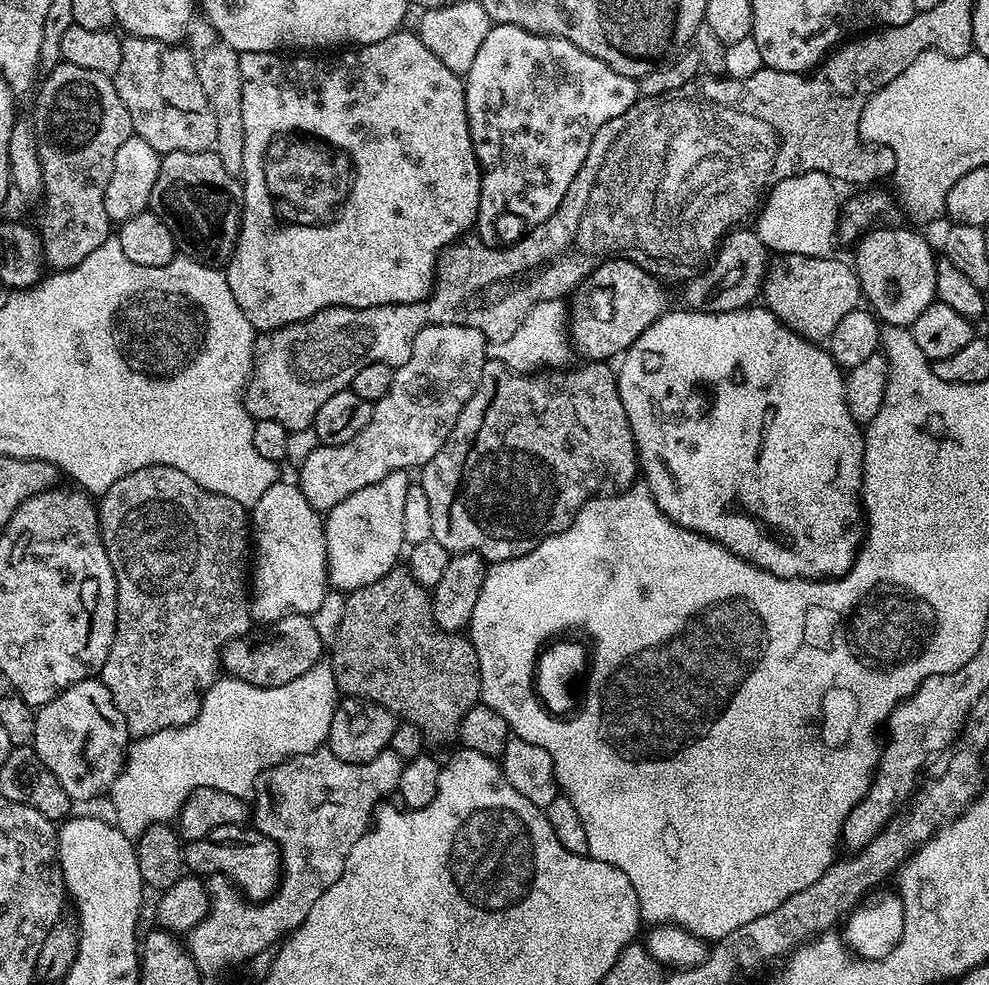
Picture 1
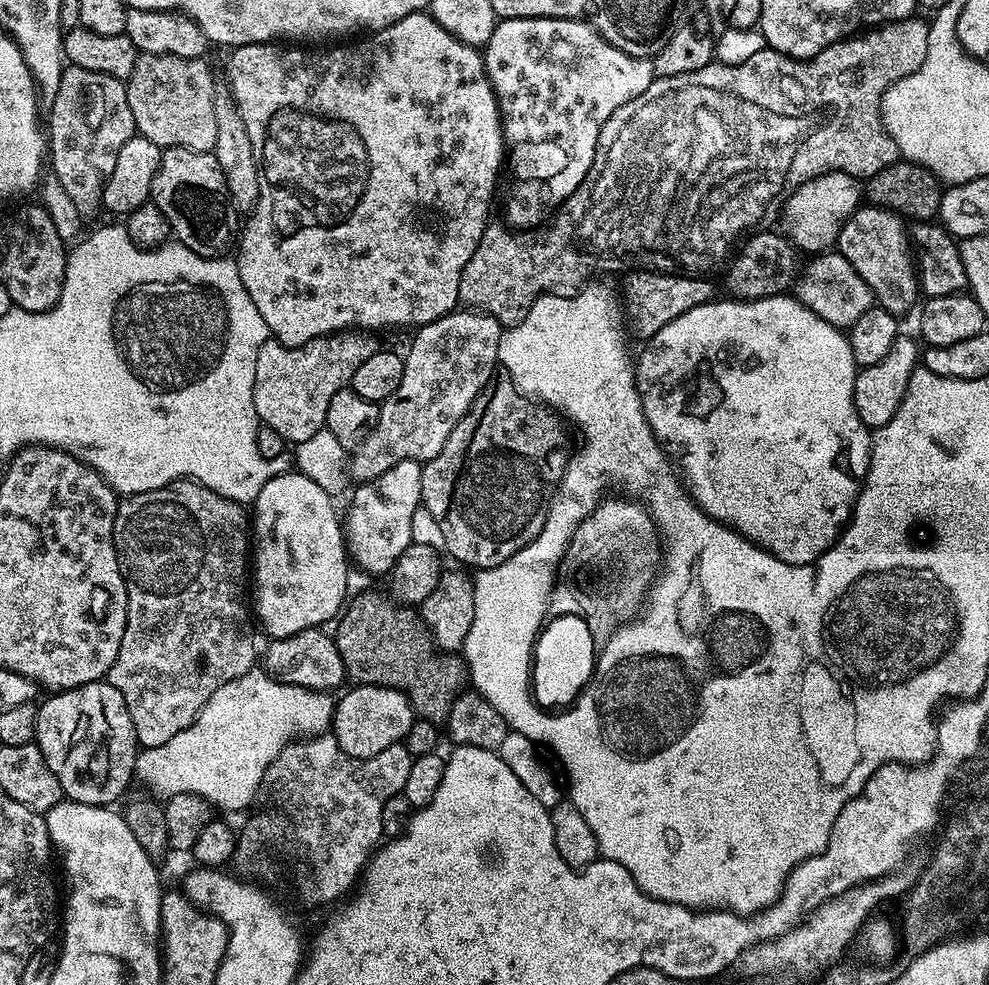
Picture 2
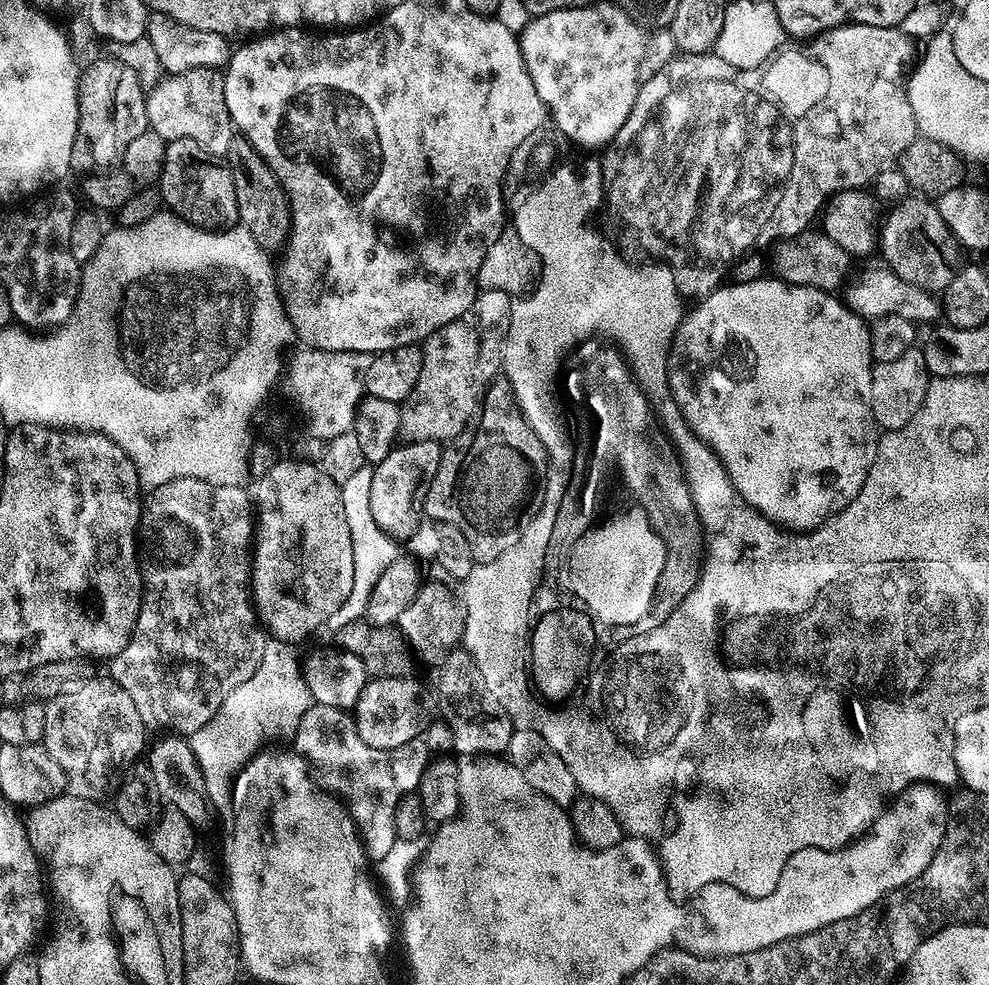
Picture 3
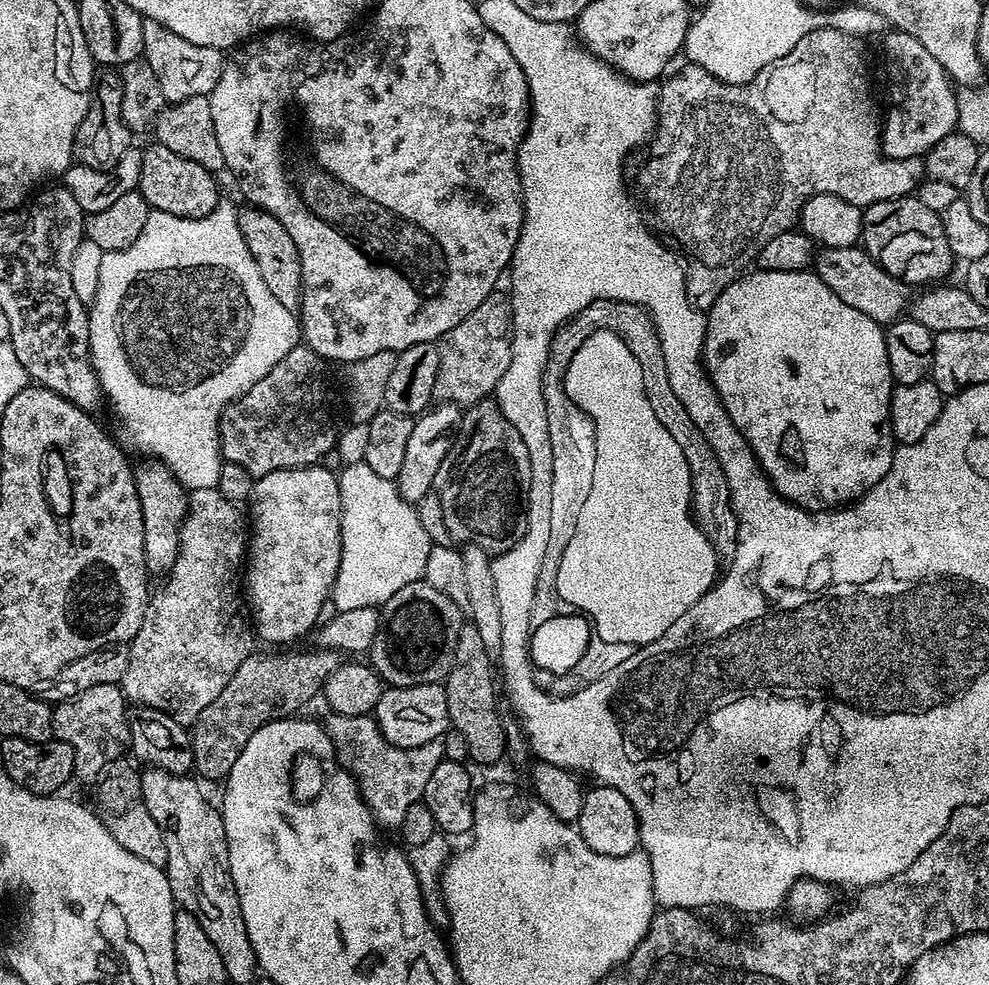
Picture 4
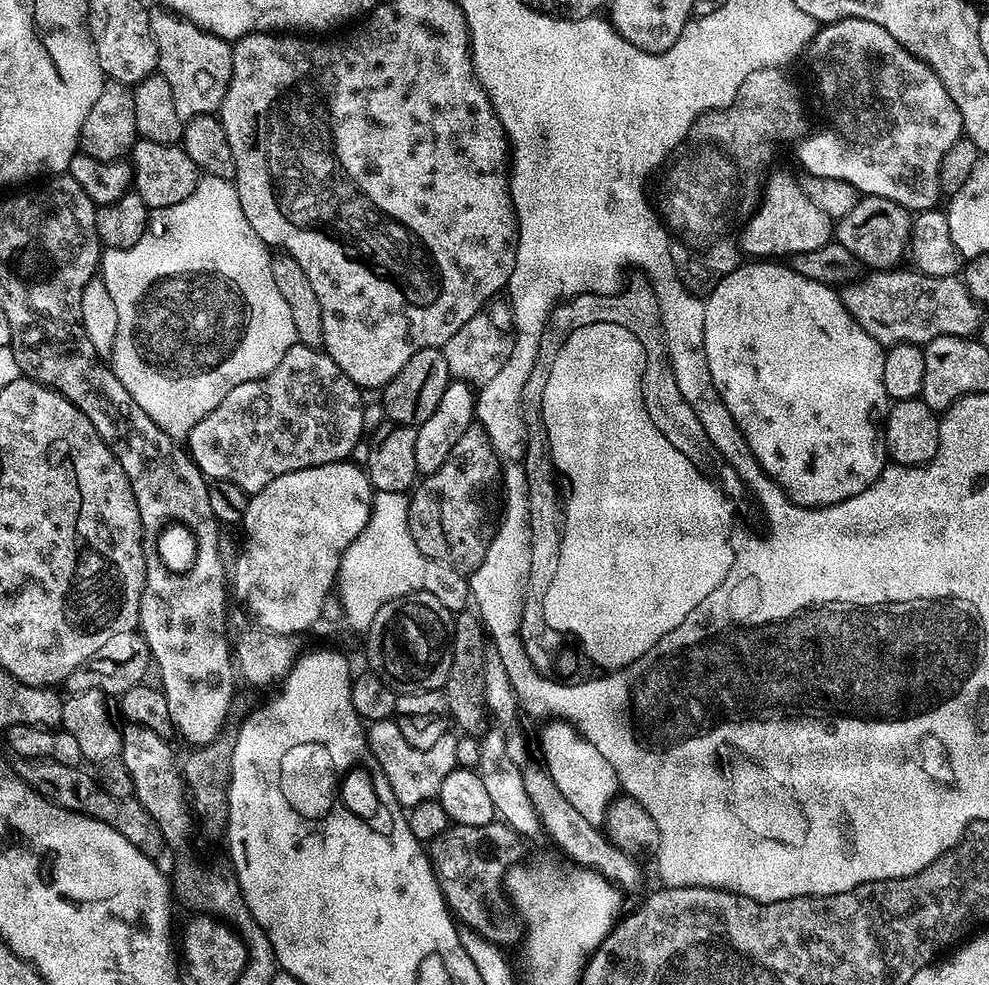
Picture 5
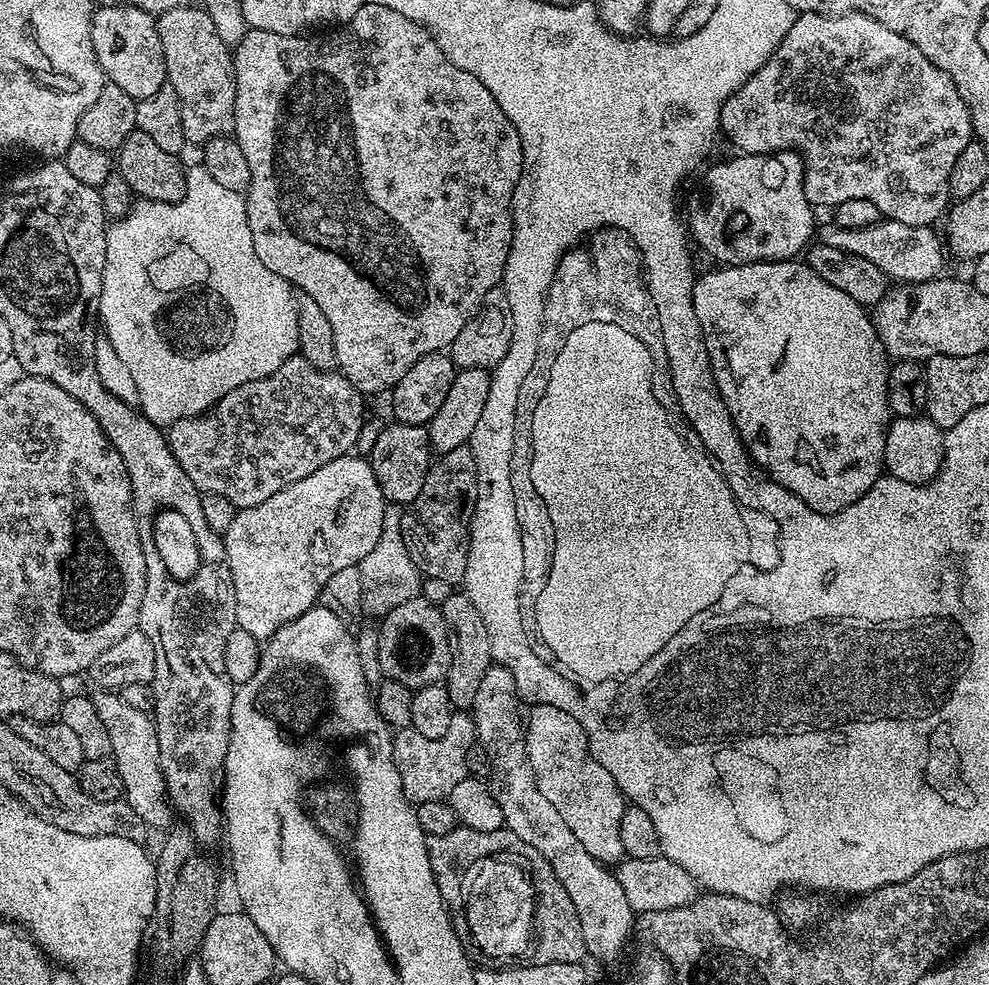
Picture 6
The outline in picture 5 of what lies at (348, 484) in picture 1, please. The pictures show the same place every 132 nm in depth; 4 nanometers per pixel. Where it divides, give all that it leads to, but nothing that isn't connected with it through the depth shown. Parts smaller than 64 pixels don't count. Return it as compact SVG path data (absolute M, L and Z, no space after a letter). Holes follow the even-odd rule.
M496 298L484 305L479 312L444 343L443 353L446 358L448 375L452 380L463 380L464 383L473 386L483 386L490 382L506 366L510 354L514 350L514 321L509 301L504 298Z

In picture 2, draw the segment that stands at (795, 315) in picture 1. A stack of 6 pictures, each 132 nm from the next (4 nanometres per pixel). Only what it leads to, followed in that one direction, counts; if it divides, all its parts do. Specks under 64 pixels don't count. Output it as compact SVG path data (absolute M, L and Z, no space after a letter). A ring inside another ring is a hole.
M828 250L823 254L813 255L809 260L812 261L809 264L807 261L804 271L800 274L794 295L807 308L814 310L818 318L830 322L838 329L847 330L854 322L858 322L858 318L862 318L862 314L866 314L866 310L874 307L870 286L862 282L862 274L858 274L858 270L854 270L850 262L846 262L839 250Z

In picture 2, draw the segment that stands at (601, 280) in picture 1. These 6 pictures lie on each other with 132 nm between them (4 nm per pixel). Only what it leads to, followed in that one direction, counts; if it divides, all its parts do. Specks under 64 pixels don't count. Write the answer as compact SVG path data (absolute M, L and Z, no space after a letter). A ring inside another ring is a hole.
M640 270L628 280L623 295L626 297L626 312L636 323L638 331L644 338L651 338L655 332L662 330L674 318L686 314L686 310L694 310L694 306L711 304L717 299L716 284L712 278L703 276L678 276L671 272L654 272L651 270Z

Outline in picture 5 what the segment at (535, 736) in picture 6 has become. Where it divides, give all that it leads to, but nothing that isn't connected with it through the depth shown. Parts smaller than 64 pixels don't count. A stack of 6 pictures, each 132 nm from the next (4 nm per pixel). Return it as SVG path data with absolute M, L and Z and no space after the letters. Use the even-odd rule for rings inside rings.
M574 730L567 731L560 732L557 736L548 736L541 742L540 748L544 751L542 763L550 778L554 778L554 786L562 790L566 802L570 802L570 806L574 806L574 810L578 810L586 822L603 825L606 810L621 791L614 766L606 762L603 752L597 750L586 737Z

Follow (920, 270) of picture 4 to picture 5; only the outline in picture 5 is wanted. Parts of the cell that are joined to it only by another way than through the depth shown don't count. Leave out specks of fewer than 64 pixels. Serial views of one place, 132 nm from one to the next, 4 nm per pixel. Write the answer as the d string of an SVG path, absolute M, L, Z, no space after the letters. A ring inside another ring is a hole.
M861 195L854 210L835 221L834 240L844 246L861 265L869 264L867 267L872 270L892 270L909 251L913 219L913 213L898 202L890 202L890 198Z

